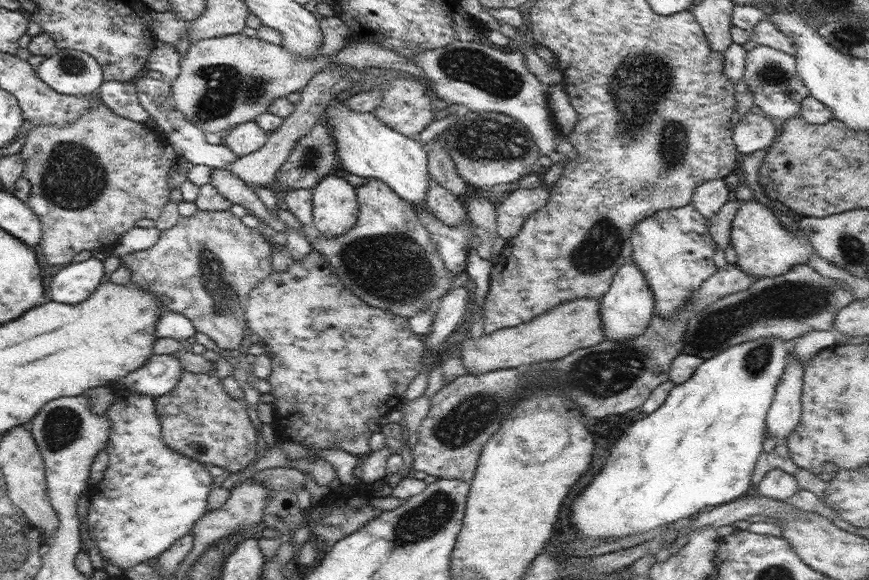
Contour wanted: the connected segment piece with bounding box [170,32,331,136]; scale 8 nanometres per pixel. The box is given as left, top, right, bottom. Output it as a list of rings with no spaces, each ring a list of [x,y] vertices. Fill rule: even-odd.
[[[244,33],[202,38],[190,44],[180,60],[180,74],[171,83],[175,106],[196,127],[209,133],[225,135],[238,124],[255,121],[256,116],[268,112],[272,101],[290,92],[303,89],[308,80],[322,72],[331,57],[322,54],[302,59],[286,51],[284,46],[272,44]]]

